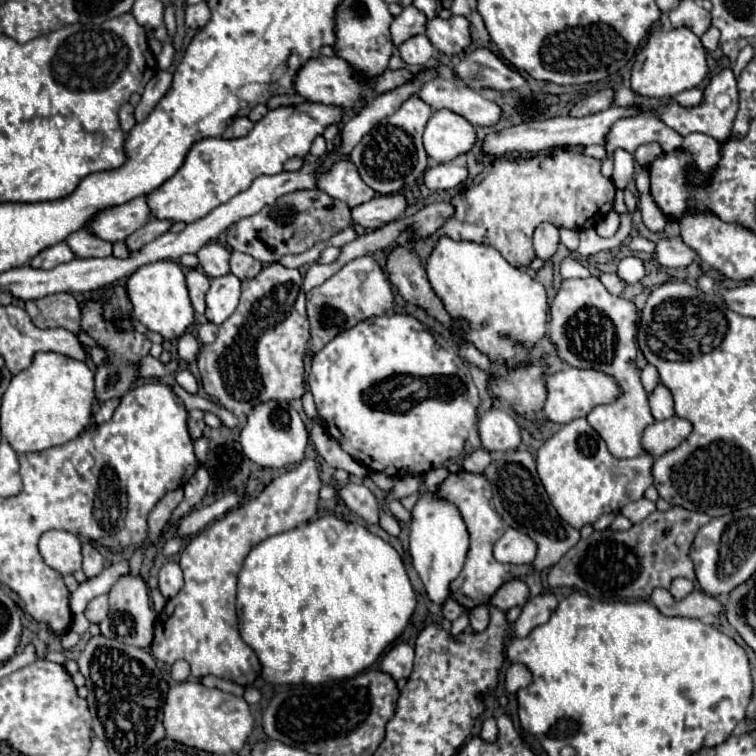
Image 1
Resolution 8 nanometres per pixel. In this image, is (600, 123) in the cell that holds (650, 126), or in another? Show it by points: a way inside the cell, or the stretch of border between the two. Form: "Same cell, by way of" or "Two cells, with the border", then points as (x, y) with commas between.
Two cells, with the border (602, 145), (604, 144), (607, 132), (613, 127), (613, 124), (616, 124), (617, 120), (636, 116), (640, 113)

